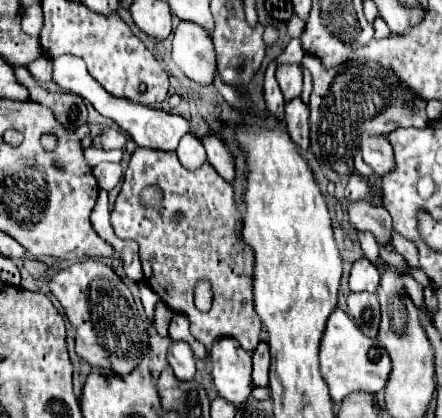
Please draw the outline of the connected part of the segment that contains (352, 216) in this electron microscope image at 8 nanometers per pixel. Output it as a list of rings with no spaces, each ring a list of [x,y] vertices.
[[[350,203],[348,205],[348,221],[354,225],[360,233],[372,233],[378,247],[386,249],[386,245],[392,245],[392,217],[384,207],[374,207],[370,203]]]

